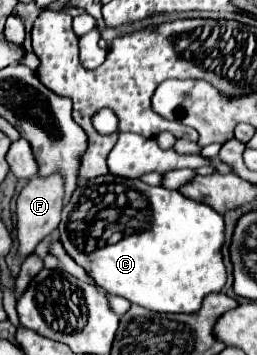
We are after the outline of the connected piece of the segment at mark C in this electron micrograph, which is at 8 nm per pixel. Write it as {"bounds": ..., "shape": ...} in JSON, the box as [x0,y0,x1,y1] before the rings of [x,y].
{"bounds":[59,173,227,313],"shape":[[[113,173],[107,175],[99,175],[93,181],[89,179],[87,183],[79,185],[69,203],[63,207],[61,213],[61,223],[59,223],[59,235],[61,235],[61,243],[65,247],[65,251],[97,281],[97,285],[101,289],[105,289],[111,295],[119,295],[129,299],[135,305],[141,305],[149,311],[159,311],[159,313],[193,313],[201,307],[201,301],[205,295],[209,293],[217,293],[223,289],[225,281],[227,281],[227,271],[225,271],[225,263],[223,263],[223,241],[225,241],[225,223],[223,223],[223,215],[219,215],[215,209],[211,209],[205,203],[196,202],[183,195],[177,190],[169,190],[162,186],[151,186],[143,183],[141,179],[125,179]]]}

